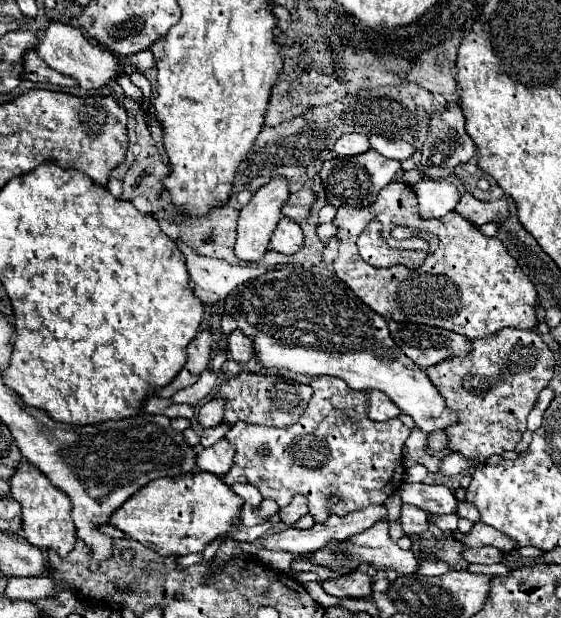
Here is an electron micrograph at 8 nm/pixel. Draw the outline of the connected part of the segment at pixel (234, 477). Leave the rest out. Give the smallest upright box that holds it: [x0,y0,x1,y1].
[223,465,247,485]

